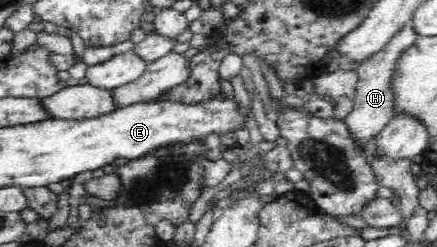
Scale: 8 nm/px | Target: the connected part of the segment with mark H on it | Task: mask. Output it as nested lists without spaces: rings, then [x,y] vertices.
[[[406,20],[406,23],[388,40],[382,51],[353,69],[357,80],[352,97],[353,106],[346,120],[352,126],[357,137],[367,139],[368,142],[372,137],[378,135],[395,114],[396,105],[398,105],[398,92],[396,92],[398,63],[400,63],[402,55],[416,43],[419,36],[412,20]]]

